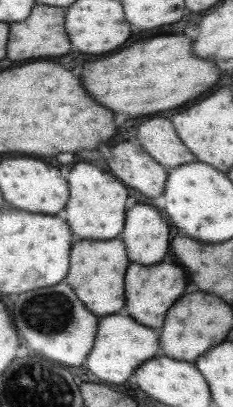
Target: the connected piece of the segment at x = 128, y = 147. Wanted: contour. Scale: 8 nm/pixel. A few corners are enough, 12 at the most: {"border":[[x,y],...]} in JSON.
{"border":[[127,141],[111,149],[111,173],[147,197],[165,187],[165,169]]}

